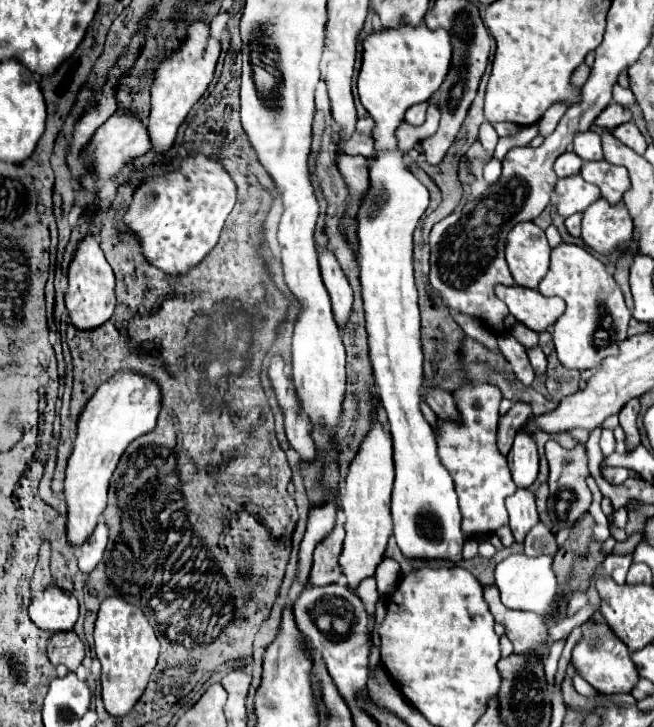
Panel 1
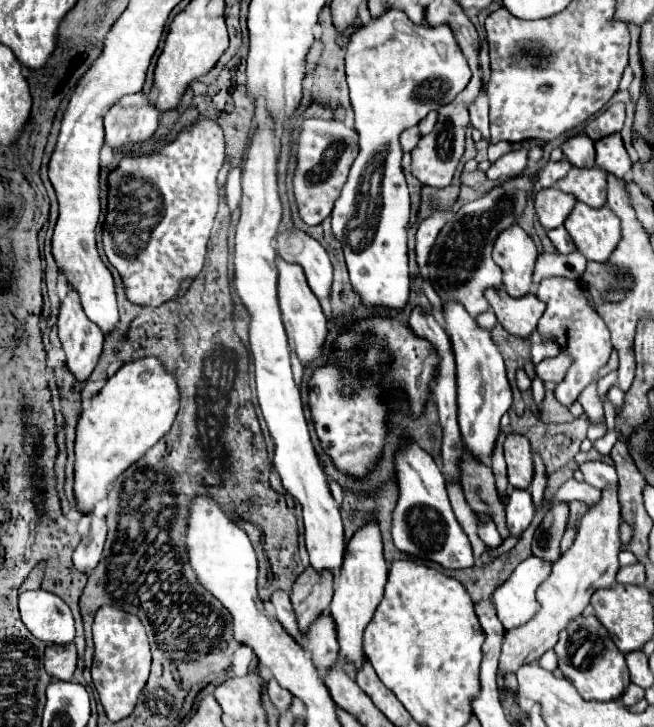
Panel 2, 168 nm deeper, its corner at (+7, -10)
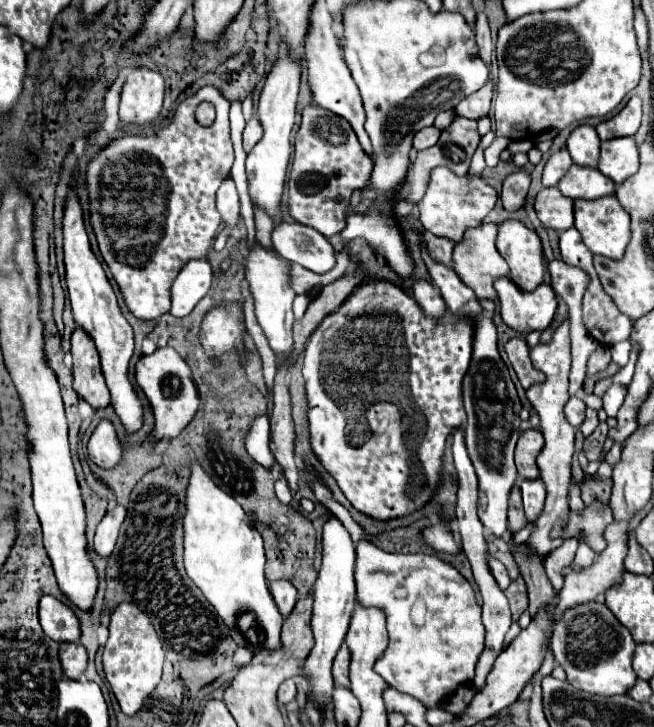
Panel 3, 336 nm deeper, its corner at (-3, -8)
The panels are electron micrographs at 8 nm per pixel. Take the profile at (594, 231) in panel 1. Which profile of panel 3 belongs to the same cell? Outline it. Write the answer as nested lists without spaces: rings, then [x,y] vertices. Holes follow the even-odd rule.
[[[604,196],[596,200],[574,200],[574,216],[576,216],[576,230],[582,234],[584,244],[592,254],[602,254],[612,260],[620,260],[626,252],[628,240],[630,240],[630,216],[624,208],[620,208],[620,202],[616,196]]]

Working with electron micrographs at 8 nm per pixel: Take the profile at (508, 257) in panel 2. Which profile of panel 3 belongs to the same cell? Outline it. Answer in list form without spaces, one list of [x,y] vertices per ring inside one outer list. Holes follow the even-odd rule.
[[[506,220],[498,228],[496,248],[510,266],[512,282],[532,292],[544,282],[544,252],[538,234],[518,220]]]

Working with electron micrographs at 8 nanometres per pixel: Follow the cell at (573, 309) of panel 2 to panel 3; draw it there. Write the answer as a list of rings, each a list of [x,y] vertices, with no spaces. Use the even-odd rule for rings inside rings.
[[[570,398],[568,400],[568,404],[566,404],[566,408],[564,408],[564,412],[568,414],[568,422],[572,424],[572,426],[580,426],[582,424],[582,420],[584,420],[584,410],[586,410],[586,404],[580,400],[580,398]]]

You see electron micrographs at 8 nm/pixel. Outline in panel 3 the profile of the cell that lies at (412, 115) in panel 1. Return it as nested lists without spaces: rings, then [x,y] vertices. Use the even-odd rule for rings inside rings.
[[[428,126],[428,128],[418,130],[418,132],[414,134],[414,148],[416,148],[416,150],[424,150],[424,148],[434,146],[434,144],[438,142],[438,136],[440,136],[440,132],[438,132],[438,128],[434,128],[434,126]]]

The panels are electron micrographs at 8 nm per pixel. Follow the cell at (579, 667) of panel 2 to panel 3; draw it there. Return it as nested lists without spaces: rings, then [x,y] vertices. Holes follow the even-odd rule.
[[[598,602],[570,608],[552,638],[552,654],[556,662],[566,670],[568,682],[588,694],[614,696],[626,694],[636,684],[636,672],[632,668],[634,640],[630,632],[614,618],[614,614]]]

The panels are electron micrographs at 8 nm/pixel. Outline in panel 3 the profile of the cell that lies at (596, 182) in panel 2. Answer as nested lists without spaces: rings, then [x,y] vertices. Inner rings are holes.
[[[572,166],[564,178],[558,184],[560,192],[564,196],[570,198],[588,198],[588,200],[596,200],[602,196],[612,196],[616,190],[616,184],[600,174],[600,170],[596,168],[582,168],[582,166]]]

